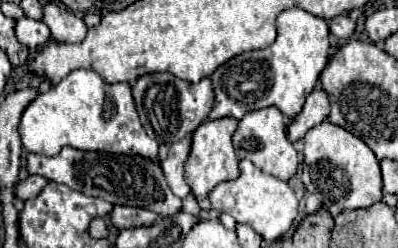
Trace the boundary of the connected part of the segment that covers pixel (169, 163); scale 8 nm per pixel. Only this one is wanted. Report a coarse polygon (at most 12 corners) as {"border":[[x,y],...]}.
{"border":[[190,135],[172,143],[160,161],[172,193],[182,199],[190,193],[184,179],[184,161]]}

